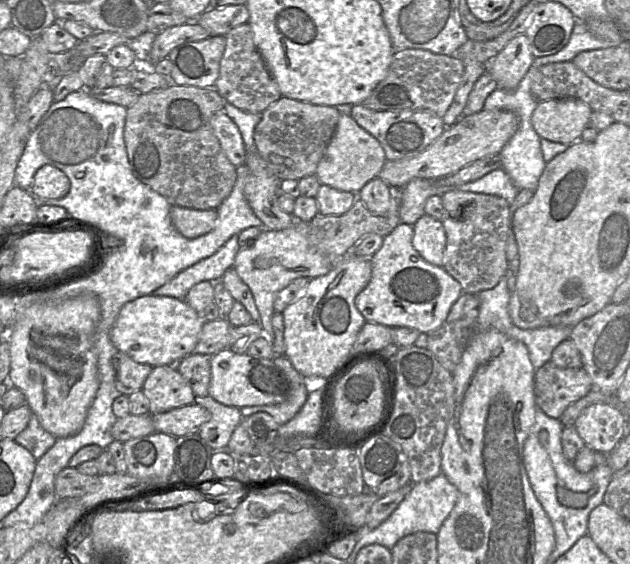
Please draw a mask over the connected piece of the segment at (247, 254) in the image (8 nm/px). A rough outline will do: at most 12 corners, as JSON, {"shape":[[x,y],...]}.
{"shape":[[308,223],[263,229],[233,264],[273,344],[279,291],[338,260],[308,240]]}

